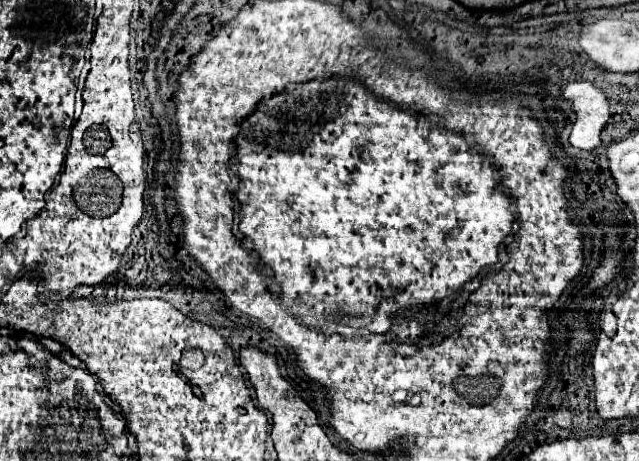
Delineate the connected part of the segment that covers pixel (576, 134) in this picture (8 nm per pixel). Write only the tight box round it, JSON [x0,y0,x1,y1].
[562,81,610,151]

